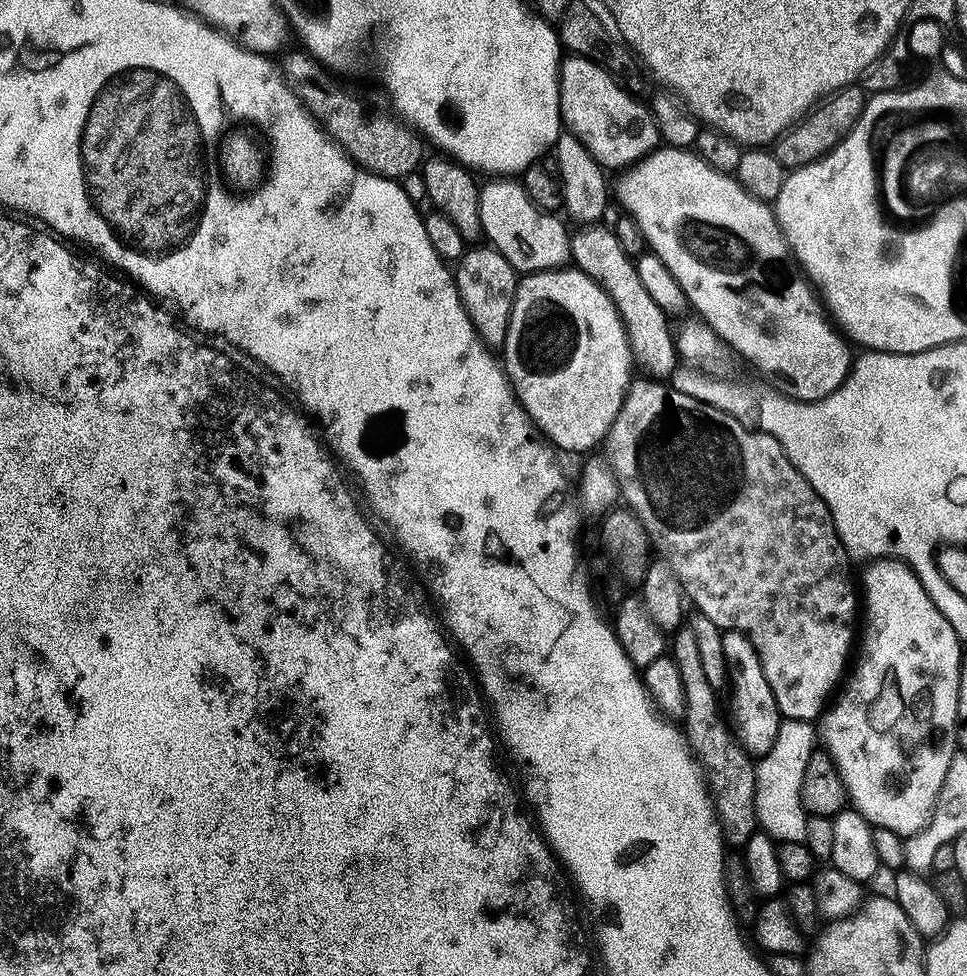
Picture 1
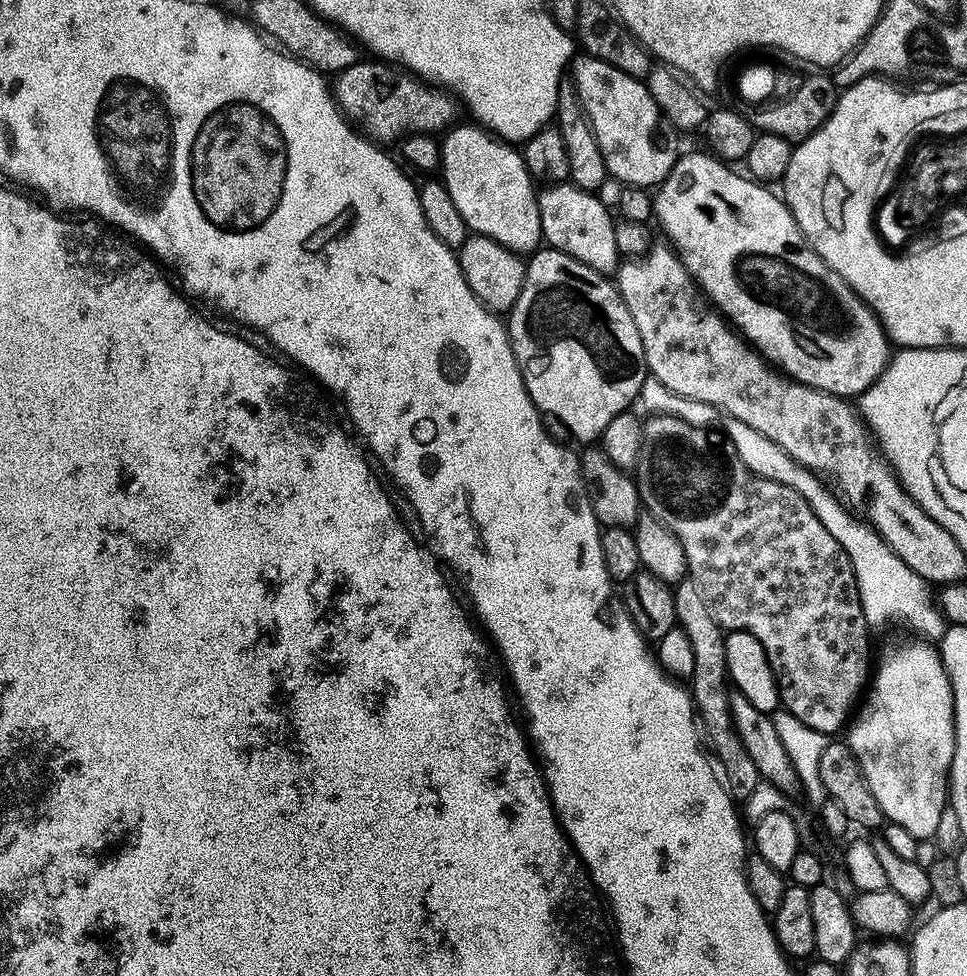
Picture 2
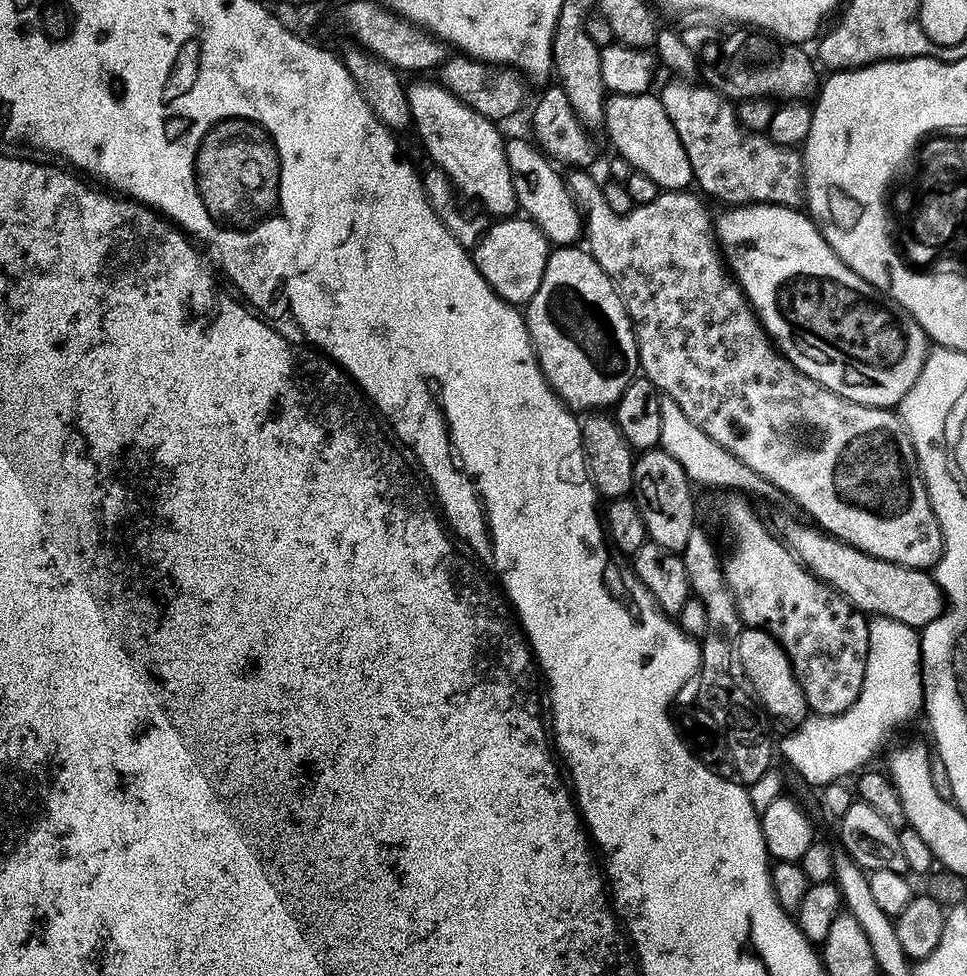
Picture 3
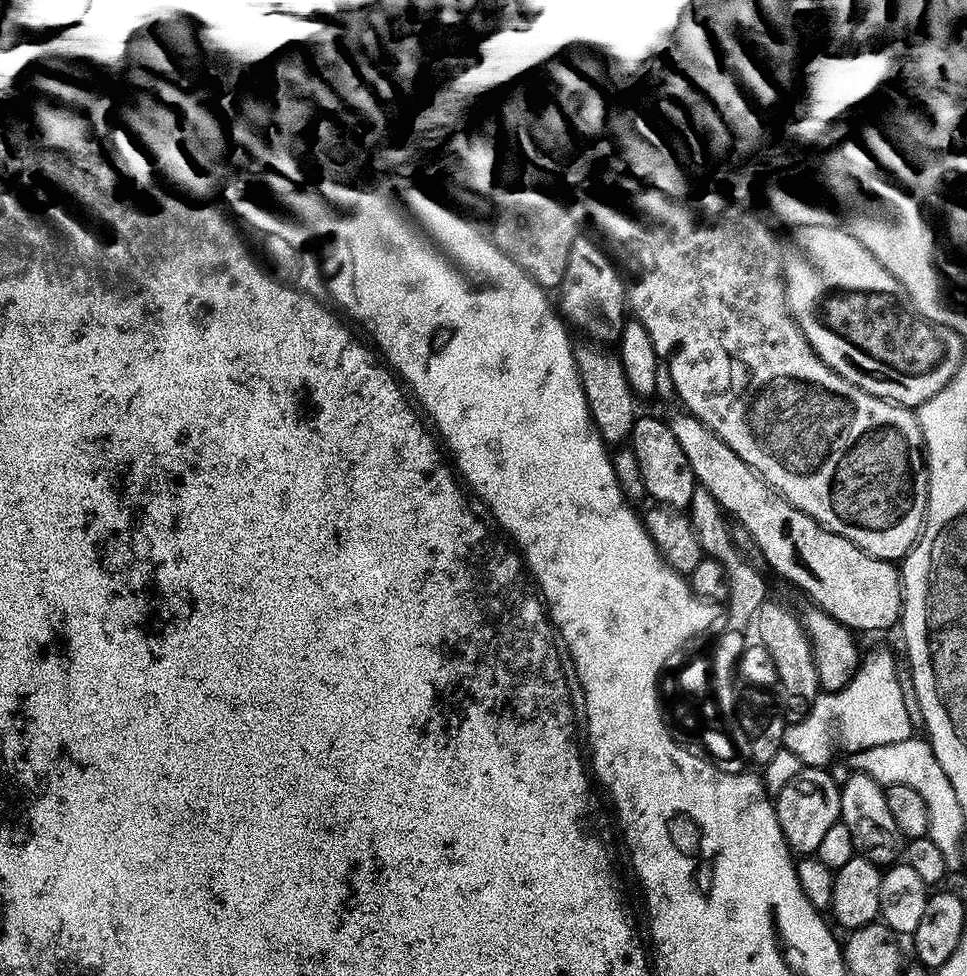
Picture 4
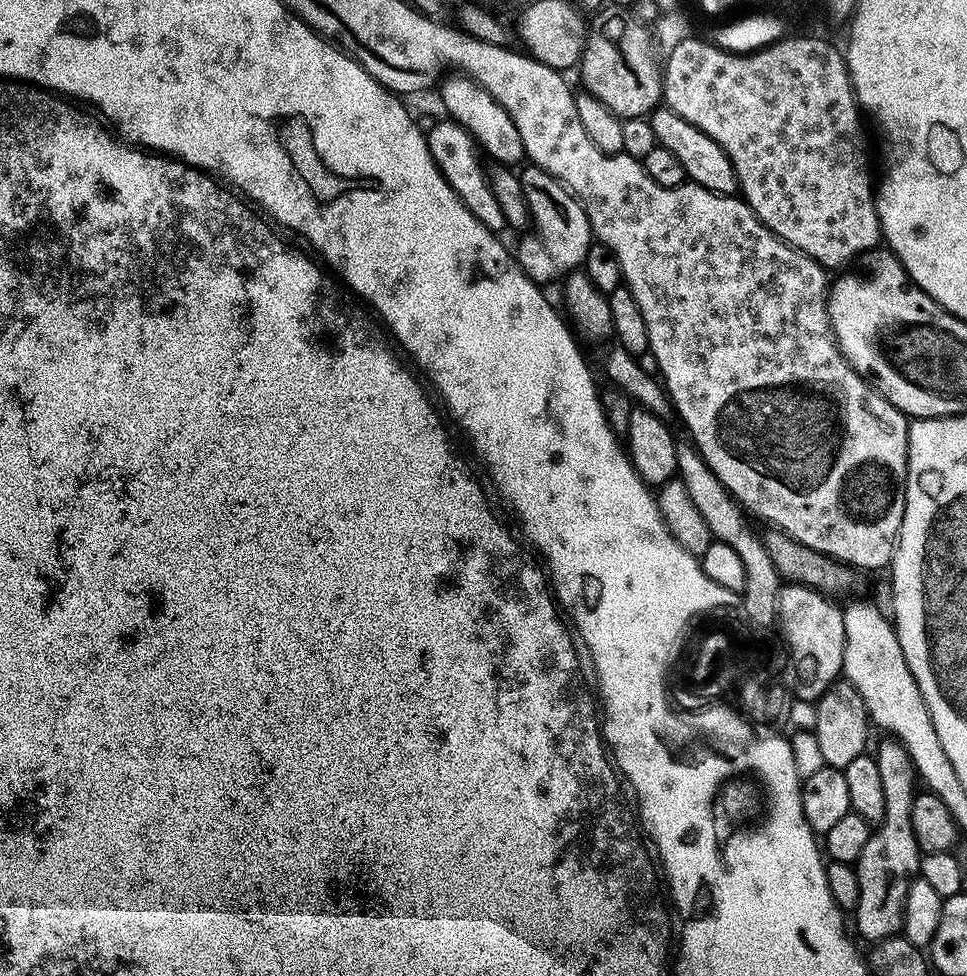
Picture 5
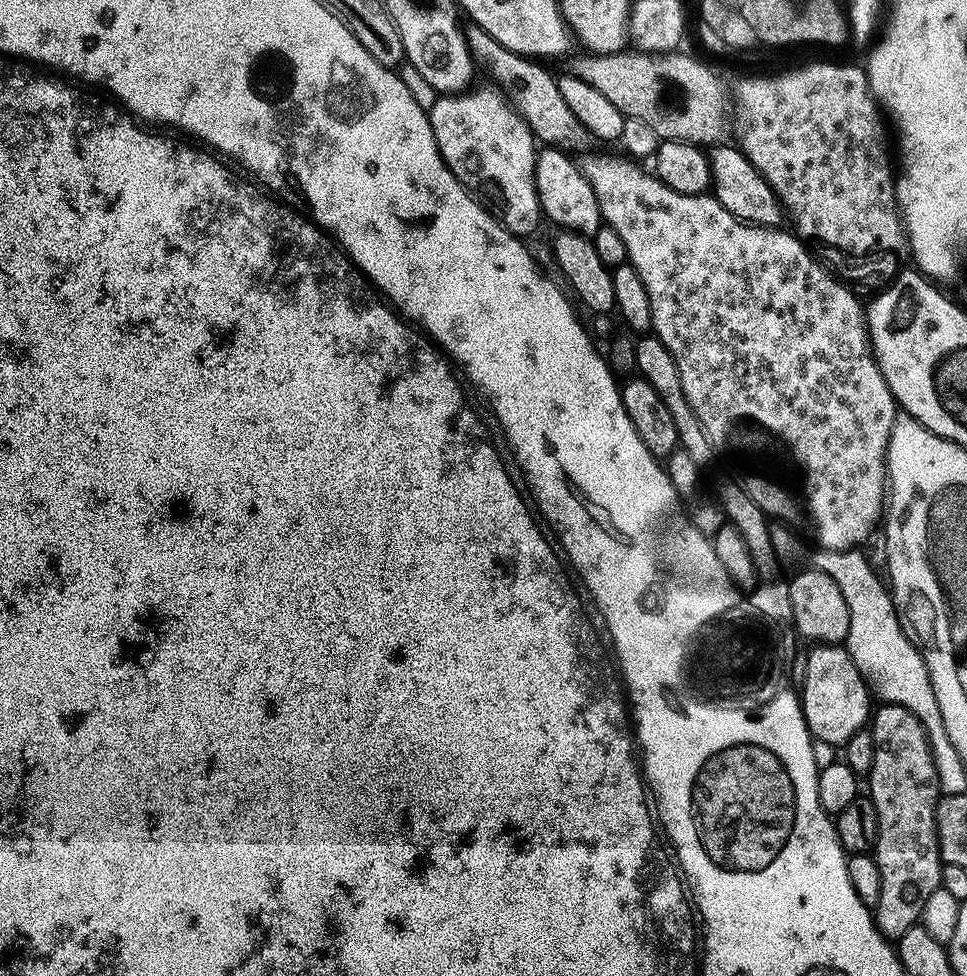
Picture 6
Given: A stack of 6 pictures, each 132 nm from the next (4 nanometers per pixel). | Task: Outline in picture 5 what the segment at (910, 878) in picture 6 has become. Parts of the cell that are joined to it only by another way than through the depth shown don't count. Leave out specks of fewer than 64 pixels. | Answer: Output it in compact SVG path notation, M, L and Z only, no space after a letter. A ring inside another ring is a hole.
M884 738L880 749L874 752L878 774L882 774L882 794L886 794L886 810L884 819L873 831L870 842L862 849L862 854L856 859L854 871L856 871L856 928L860 936L867 942L885 940L897 935L904 927L904 907L906 906L906 894L910 890L913 880L917 879L922 853L918 842L914 838L914 826L910 822L910 810L914 806L914 798L918 791L918 777L916 768L912 764L910 754L904 745L895 738Z

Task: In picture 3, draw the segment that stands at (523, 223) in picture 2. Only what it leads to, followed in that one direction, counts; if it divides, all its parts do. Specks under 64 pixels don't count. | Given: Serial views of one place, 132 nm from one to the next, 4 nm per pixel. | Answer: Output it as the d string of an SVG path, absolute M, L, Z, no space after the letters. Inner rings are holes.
M428 78L417 79L420 80L417 82L417 84L409 83L407 85L407 90L408 101L410 102L410 110L412 111L412 124L414 125L414 129L416 128L417 134L420 135L420 140L422 143L424 143L424 148L426 151L428 151L429 158L432 159L431 163L435 165L435 167L443 170L443 172L445 172L445 174L450 177L453 186L455 186L457 192L460 193L461 197L467 198L469 201L477 200L477 202L472 202L475 202L477 205L479 205L479 207L483 209L483 211L487 213L489 217L491 217L490 215L492 215L492 218L511 217L513 213L517 211L518 205L516 202L516 195L514 194L514 182L512 181L512 175L510 174L510 166L506 162L506 154L504 153L504 145L506 143L506 140L505 137L500 137L500 132L498 129L496 129L499 128L497 121L487 120L487 118L485 118L485 116L483 116L482 114L478 114L474 110L470 110L470 106L466 106L460 99L458 99L457 96L455 96L455 94L452 93L451 90L449 90L449 88L444 87L443 84L439 82L433 82L433 84L431 84L430 81L424 79Z

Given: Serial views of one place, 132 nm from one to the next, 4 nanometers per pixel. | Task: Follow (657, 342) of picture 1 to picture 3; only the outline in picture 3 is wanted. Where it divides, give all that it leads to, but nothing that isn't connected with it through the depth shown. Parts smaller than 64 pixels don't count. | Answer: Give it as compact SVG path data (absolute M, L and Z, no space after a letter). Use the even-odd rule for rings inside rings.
M531 139L511 140L504 145L506 162L514 182L519 211L536 223L552 246L572 246L582 236L582 209L568 189L568 181L559 176L557 165L549 160Z

